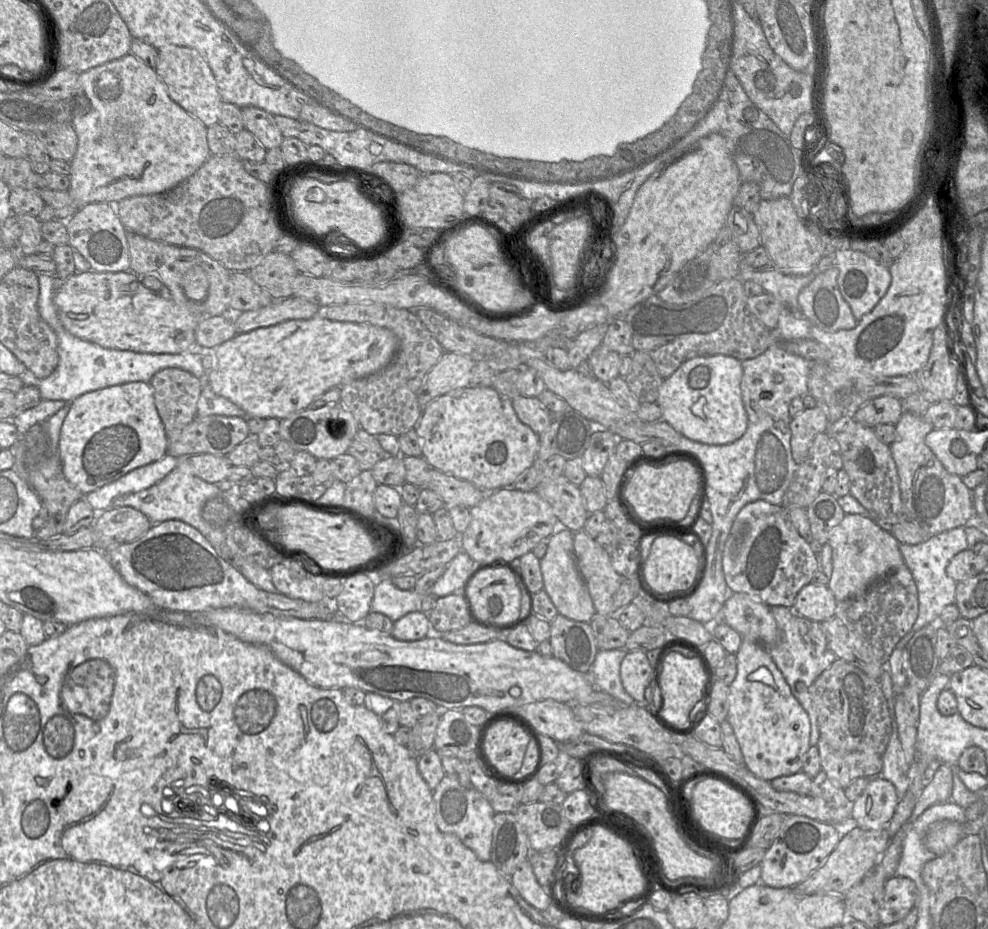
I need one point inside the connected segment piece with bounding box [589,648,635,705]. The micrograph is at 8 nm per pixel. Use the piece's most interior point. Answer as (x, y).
(604, 673)

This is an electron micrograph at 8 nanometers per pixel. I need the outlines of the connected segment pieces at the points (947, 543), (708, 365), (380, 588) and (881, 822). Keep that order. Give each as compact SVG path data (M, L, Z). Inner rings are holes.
M964 527L944 531L916 545L900 543L899 550L904 558L904 564L912 573L918 590L918 617L911 630L906 634L911 634L910 638L924 626L937 624L944 607L955 603L958 582L947 575L946 567L956 554L968 548Z
M715 354L686 360L671 376L663 380L659 388L656 403L661 409L662 419L683 436L704 444L724 445L738 440L748 426L748 415L741 392L742 377L741 361L732 356Z
M376 578L371 611L386 615L393 622L406 614L421 611L423 595L412 590L401 590L392 582L392 578Z
M881 776L871 778L862 794L851 804L851 816L865 830L884 829L899 803L894 785Z

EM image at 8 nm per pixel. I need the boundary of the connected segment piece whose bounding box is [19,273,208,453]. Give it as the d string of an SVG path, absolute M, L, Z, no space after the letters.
M44 273L37 274L40 285L38 311L42 319L57 335L59 362L54 372L47 378L37 378L27 368L19 377L23 381L24 386L37 387L42 400L63 400L67 402L63 408L44 422L45 433L48 439L48 451L50 453L58 453L61 428L65 417L69 413L70 403L87 392L134 381L150 383L154 374L169 367L186 370L202 380L202 382L206 382L206 374L208 372L203 368L202 354L189 352L179 354L140 353L128 350L109 349L72 335L61 324L53 302L60 281L56 276L50 276Z

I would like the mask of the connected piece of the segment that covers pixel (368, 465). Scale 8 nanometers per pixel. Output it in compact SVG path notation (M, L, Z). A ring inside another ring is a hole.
M361 427L354 436L346 453L352 455L358 461L362 471L371 470L378 461L391 457L382 448L377 437Z

